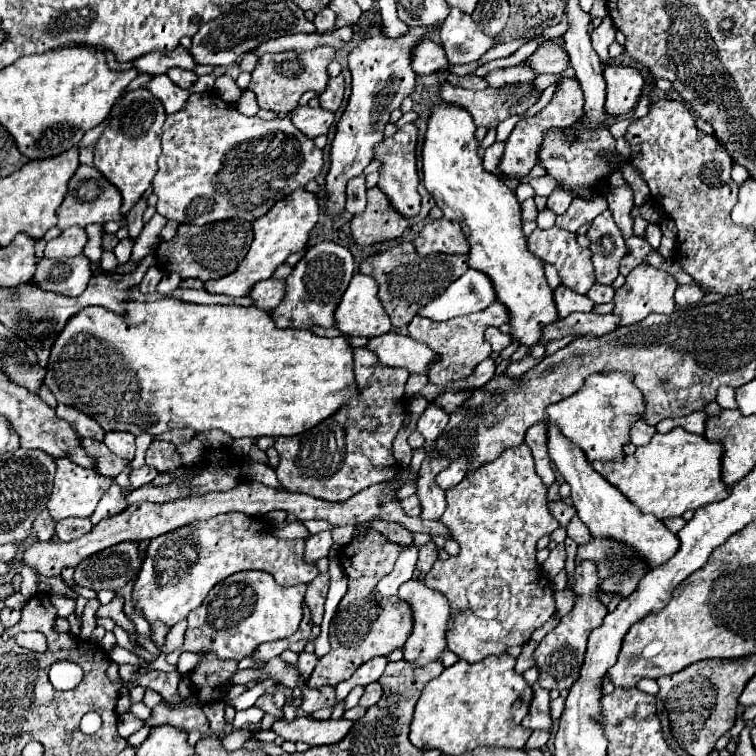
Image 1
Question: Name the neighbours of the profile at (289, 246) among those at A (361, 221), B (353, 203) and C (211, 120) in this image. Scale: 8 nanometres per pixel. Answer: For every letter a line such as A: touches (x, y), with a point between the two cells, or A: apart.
A: apart
B: apart
C: touches (277, 202)

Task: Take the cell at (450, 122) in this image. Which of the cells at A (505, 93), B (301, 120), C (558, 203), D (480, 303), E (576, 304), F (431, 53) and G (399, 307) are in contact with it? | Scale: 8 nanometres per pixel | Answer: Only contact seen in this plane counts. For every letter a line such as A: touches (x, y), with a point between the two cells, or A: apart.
A: touches (463, 109)
B: apart
C: apart
D: touches (488, 278)
E: touches (555, 304)
F: apart
G: touches (467, 261)

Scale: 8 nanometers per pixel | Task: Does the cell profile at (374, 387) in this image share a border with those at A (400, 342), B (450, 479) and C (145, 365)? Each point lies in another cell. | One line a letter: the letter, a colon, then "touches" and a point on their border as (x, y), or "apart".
A: touches (386, 365)
B: apart
C: touches (333, 412)

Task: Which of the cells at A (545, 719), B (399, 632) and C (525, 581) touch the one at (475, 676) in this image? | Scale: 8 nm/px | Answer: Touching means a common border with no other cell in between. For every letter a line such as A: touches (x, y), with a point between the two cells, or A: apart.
A: touches (527, 712)
B: apart
C: touches (482, 659)

